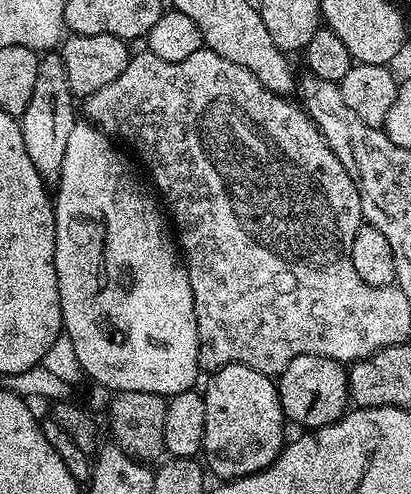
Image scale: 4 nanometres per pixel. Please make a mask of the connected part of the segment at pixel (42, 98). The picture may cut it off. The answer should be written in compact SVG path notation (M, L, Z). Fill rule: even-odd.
M45 54L39 62L39 74L35 74L35 90L27 110L19 118L23 146L34 164L35 170L44 178L46 185L56 185L61 179L63 154L67 154L67 141L73 125L78 123L79 116L73 113L75 97L67 82L67 66L59 54Z

